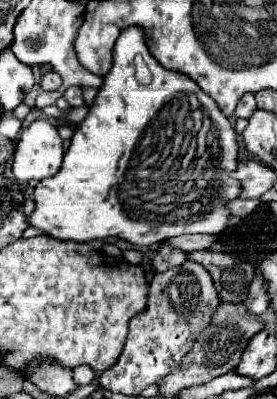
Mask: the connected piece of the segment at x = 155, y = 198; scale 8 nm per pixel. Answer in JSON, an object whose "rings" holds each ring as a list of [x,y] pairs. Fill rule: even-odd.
{"rings":[[[137,27],[121,31],[115,43],[113,67],[103,81],[105,83],[99,89],[85,121],[75,129],[71,147],[63,157],[61,171],[39,181],[35,187],[35,211],[29,217],[29,225],[43,229],[47,235],[61,241],[83,243],[91,239],[119,237],[137,247],[163,243],[177,235],[223,233],[229,227],[231,217],[227,203],[237,199],[241,193],[237,179],[229,175],[237,169],[239,145],[233,125],[219,111],[217,103],[183,73],[161,67],[147,49],[145,33]],[[137,53],[143,55],[151,69],[153,81],[149,85],[141,85],[135,79]]]}

